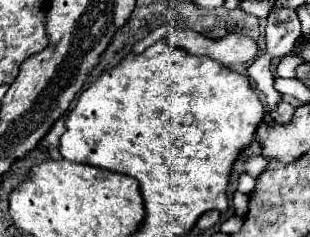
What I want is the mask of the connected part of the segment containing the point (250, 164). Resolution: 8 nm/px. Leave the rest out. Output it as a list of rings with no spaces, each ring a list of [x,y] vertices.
[[[252,155],[244,161],[244,169],[252,177],[258,177],[266,169],[266,165],[268,165],[268,159],[264,155]]]

